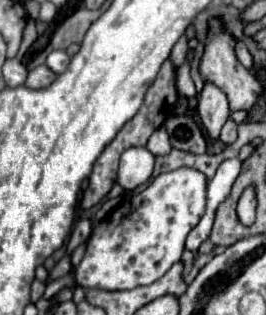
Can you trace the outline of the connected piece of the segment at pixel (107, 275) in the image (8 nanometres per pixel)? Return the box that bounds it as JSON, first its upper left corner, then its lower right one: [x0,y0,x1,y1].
[73,168,207,290]

